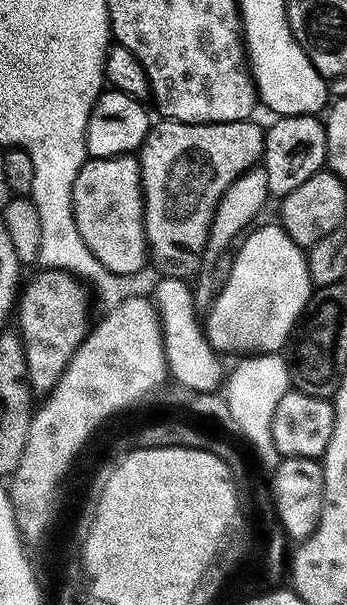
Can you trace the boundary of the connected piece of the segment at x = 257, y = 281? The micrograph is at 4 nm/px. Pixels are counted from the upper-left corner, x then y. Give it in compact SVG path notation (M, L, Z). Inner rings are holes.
M256 226L238 244L239 252L237 247L235 259L230 260L231 272L218 288L219 295L217 291L206 312L207 339L216 352L282 352L299 314L305 309L313 284L307 272L304 252L285 234L282 226L274 226Z

